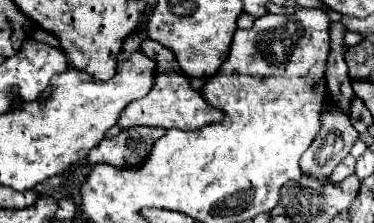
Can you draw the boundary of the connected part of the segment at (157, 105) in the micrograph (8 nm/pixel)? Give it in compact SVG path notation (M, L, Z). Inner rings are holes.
M145 39L141 43L141 51L151 57L157 67L155 67L155 83L151 87L151 91L139 99L139 101L133 101L129 103L123 113L119 115L117 119L117 125L121 129L129 129L129 127L139 127L139 125L147 125L147 127L163 127L163 129L181 129L181 131L189 131L189 129L201 129L209 123L217 123L219 119L223 119L221 111L211 107L209 103L203 101L203 97L189 87L187 83L187 77L183 73L177 71L177 65L175 65L175 55L171 55L171 51L167 51L167 47L151 41L151 39Z

